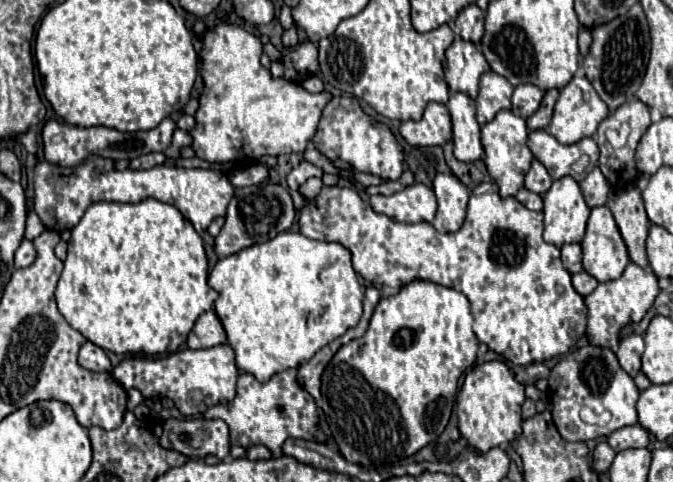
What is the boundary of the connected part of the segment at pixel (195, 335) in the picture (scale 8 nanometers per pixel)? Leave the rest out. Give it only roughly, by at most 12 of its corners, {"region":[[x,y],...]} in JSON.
{"region":[[214,310],[196,320],[188,348],[220,346],[226,332]]}

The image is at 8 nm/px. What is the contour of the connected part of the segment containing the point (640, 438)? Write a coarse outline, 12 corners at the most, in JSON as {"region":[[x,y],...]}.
{"region":[[624,426],[608,436],[616,450],[646,448],[642,426]]}

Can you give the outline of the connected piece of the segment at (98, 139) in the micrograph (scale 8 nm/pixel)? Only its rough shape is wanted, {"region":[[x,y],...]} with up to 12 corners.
{"region":[[50,120],[44,156],[58,166],[90,154],[132,160],[164,152],[176,122],[150,132],[78,128]]}

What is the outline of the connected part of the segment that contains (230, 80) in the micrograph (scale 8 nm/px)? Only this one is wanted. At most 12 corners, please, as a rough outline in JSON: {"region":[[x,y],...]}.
{"region":[[218,24],[202,44],[192,148],[208,162],[302,152],[326,90],[260,64]]}

